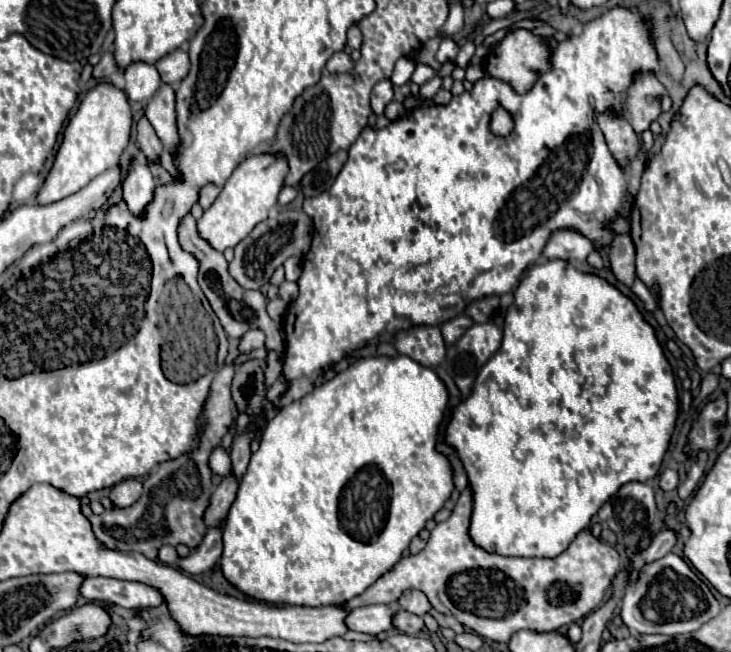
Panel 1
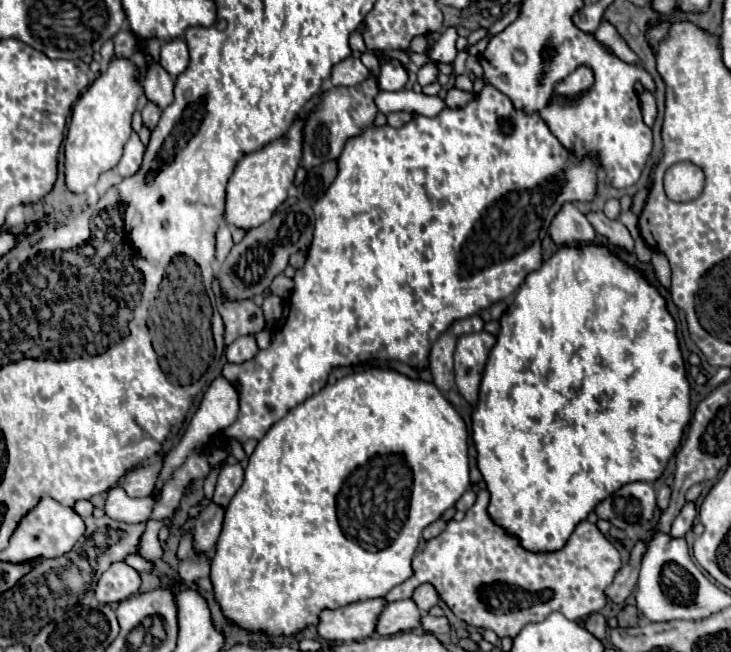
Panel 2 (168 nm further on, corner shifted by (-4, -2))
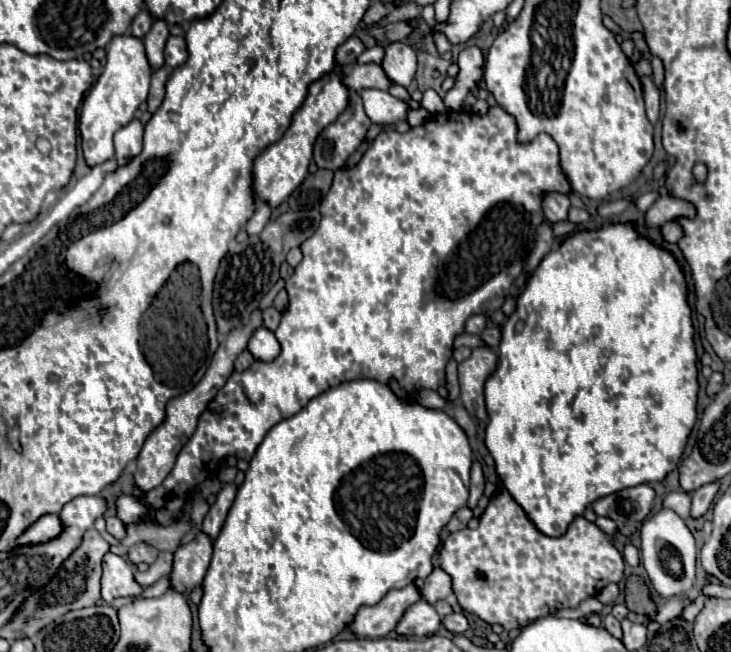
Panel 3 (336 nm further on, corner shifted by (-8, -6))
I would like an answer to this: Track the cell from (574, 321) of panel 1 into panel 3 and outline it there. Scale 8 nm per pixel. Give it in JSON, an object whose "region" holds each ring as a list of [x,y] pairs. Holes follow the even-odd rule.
{"region":[[[614,224],[614,226],[604,226],[600,230],[594,230],[594,232],[578,232],[570,238],[566,238],[558,250],[552,250],[542,262],[540,266],[536,268],[536,272],[530,276],[528,284],[526,284],[526,290],[524,294],[518,298],[518,304],[516,304],[516,310],[514,314],[506,320],[506,324],[502,326],[502,340],[500,340],[500,346],[498,346],[498,364],[496,364],[496,370],[490,374],[490,378],[486,380],[484,384],[484,394],[486,394],[486,408],[488,408],[488,426],[486,426],[486,436],[484,436],[484,442],[486,442],[486,448],[488,452],[492,454],[494,458],[494,464],[496,464],[496,476],[498,480],[502,482],[502,486],[512,494],[512,498],[524,508],[526,516],[530,518],[530,522],[546,536],[552,536],[552,538],[560,538],[562,534],[566,534],[568,526],[572,524],[574,518],[582,516],[584,510],[598,498],[602,496],[608,496],[608,494],[614,494],[622,488],[628,488],[628,486],[638,486],[640,482],[644,484],[650,484],[650,482],[660,482],[666,478],[668,472],[672,472],[678,462],[680,462],[680,456],[684,452],[684,446],[686,446],[686,440],[692,432],[692,426],[697,419],[697,394],[698,394],[698,370],[696,370],[696,348],[694,348],[694,328],[692,328],[692,320],[690,320],[690,306],[686,304],[686,282],[684,282],[684,274],[682,270],[678,268],[676,260],[672,254],[668,254],[666,250],[662,248],[656,248],[652,246],[646,238],[642,238],[630,224]]]}

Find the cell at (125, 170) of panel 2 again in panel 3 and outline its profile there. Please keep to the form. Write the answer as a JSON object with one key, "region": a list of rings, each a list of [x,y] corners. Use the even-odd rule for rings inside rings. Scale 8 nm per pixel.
{"region":[[[136,118],[128,126],[124,126],[124,130],[116,132],[114,146],[116,146],[118,166],[126,166],[134,156],[142,152],[142,134],[144,134],[144,126]]]}

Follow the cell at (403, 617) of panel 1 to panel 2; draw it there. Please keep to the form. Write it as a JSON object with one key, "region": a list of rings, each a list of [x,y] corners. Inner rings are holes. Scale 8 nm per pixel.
{"region":[[[424,614],[422,616],[422,628],[426,632],[432,632],[432,634],[448,634],[450,632],[450,622],[446,616],[428,616]]]}

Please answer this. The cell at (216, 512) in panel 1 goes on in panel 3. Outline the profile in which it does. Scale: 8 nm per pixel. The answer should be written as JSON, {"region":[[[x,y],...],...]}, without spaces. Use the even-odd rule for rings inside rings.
{"region":[[[198,532],[196,538],[174,552],[174,568],[170,574],[170,584],[174,590],[190,592],[194,586],[202,584],[204,574],[212,558],[212,538],[206,532]]]}

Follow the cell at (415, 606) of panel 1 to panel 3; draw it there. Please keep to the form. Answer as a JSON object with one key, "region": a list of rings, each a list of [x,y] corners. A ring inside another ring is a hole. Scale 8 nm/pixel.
{"region":[[[434,568],[434,572],[424,580],[420,594],[422,594],[422,600],[426,600],[428,604],[448,598],[452,594],[452,584],[450,584],[448,574],[444,574],[444,570],[440,568]]]}

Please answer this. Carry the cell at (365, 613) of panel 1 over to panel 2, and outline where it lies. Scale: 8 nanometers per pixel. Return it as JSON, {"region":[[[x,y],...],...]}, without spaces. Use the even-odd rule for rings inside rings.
{"region":[[[410,598],[390,602],[380,614],[376,632],[380,636],[392,636],[396,632],[414,630],[414,628],[420,628],[420,618],[422,618],[422,610]]]}

